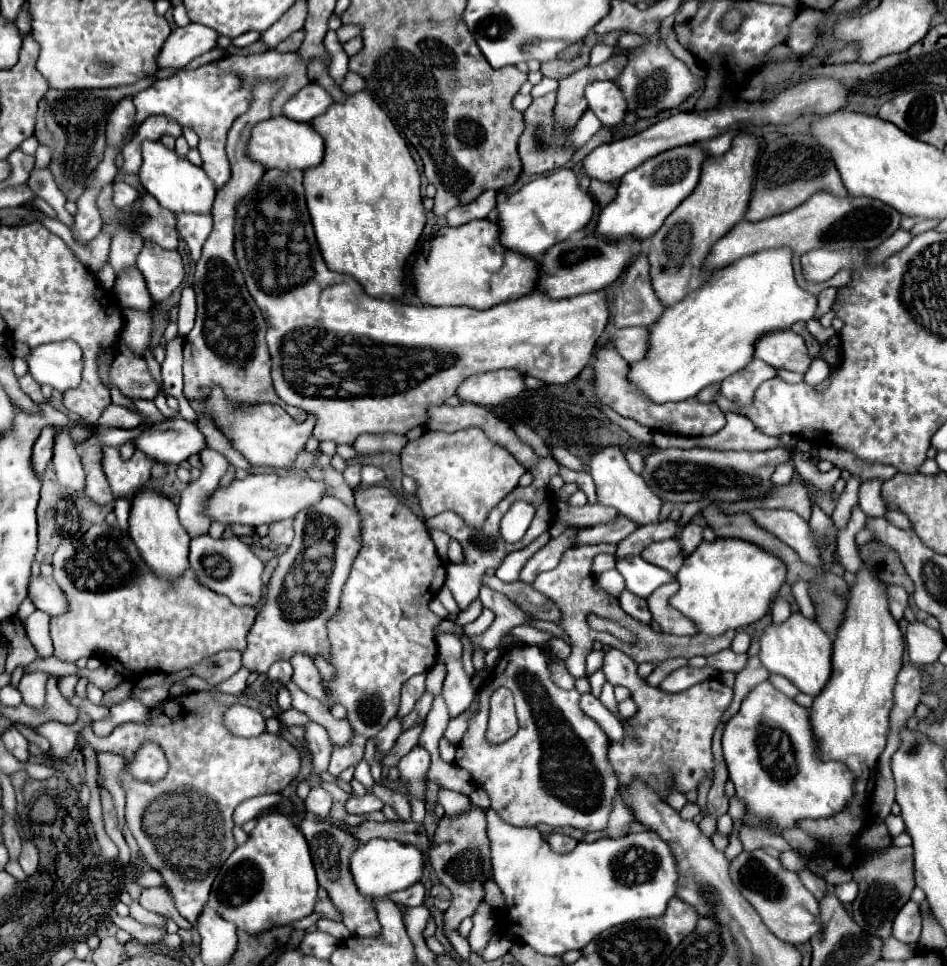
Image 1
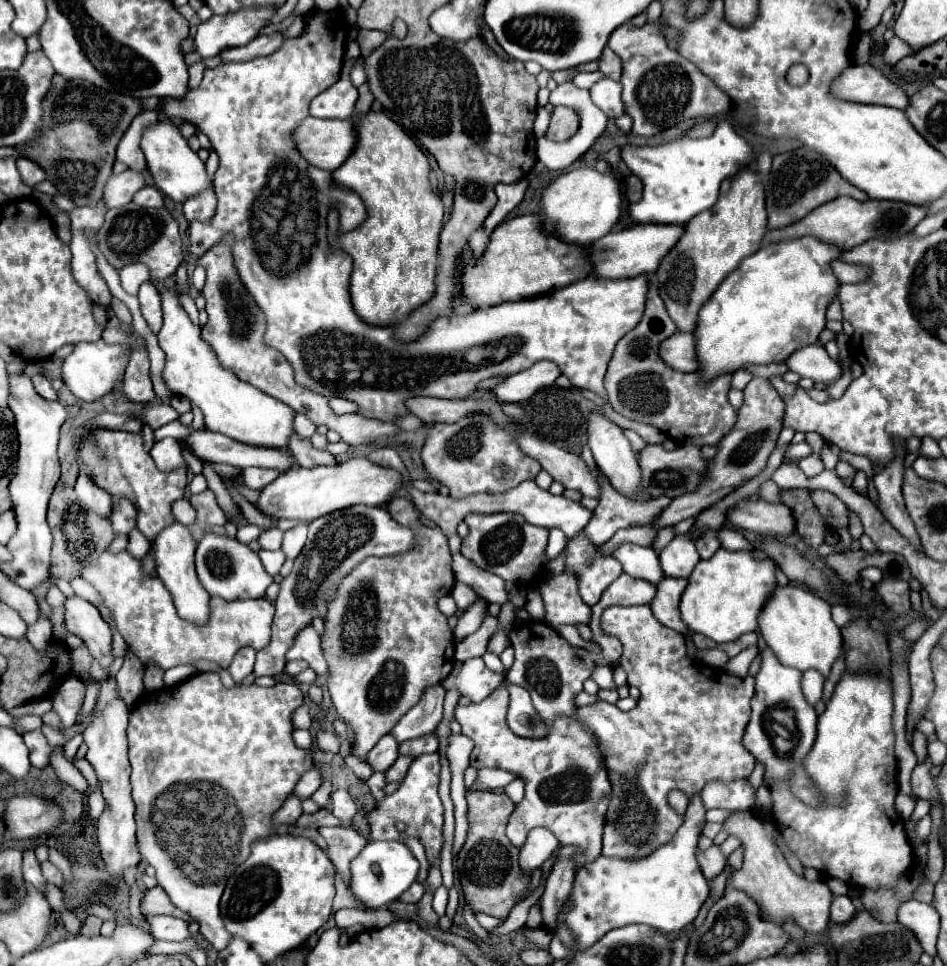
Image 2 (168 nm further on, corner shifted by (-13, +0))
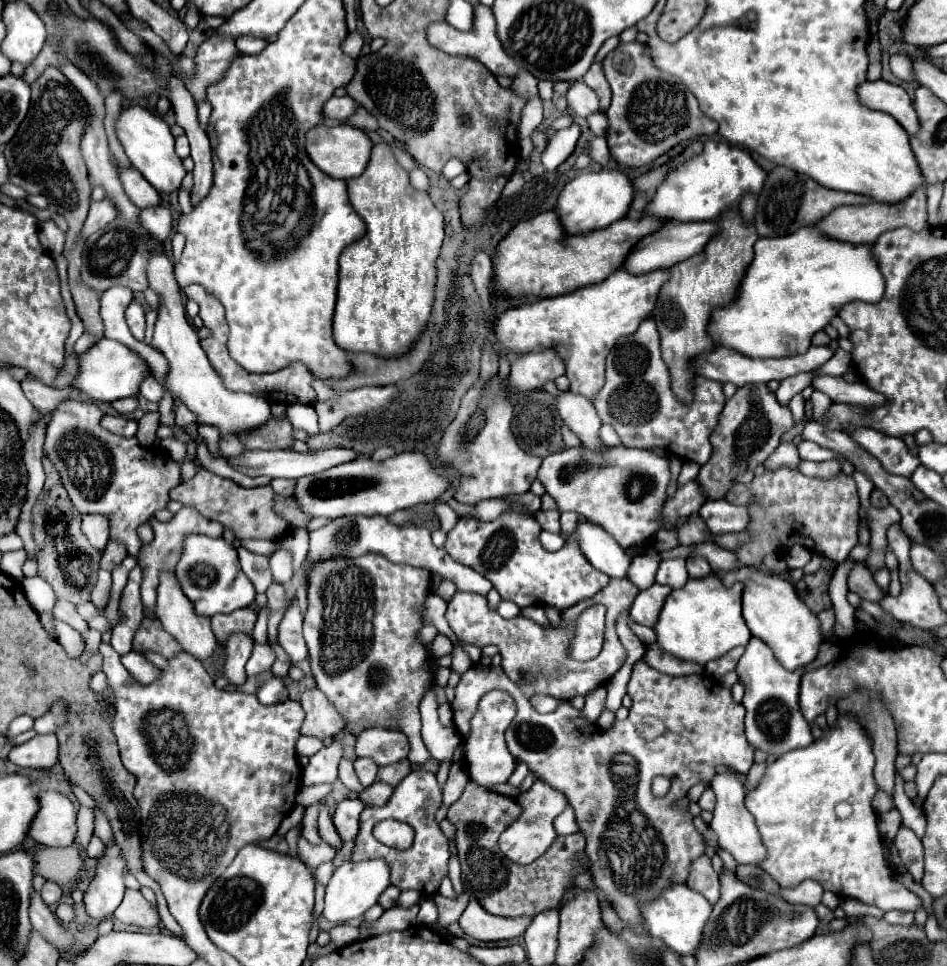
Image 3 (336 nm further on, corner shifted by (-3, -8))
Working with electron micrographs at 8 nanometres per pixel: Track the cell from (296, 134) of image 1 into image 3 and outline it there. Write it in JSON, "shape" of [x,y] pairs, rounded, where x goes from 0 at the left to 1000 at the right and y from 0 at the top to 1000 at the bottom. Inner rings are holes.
{"shape":[[[337,128],[337,130],[331,130],[328,135],[324,135],[324,139],[322,139],[322,155],[324,155],[328,168],[345,182],[358,184],[358,186],[379,182],[390,168],[392,153],[394,153],[394,147],[385,141],[385,137],[379,133],[373,133],[369,128],[360,128],[360,130],[352,130],[352,133]]]}

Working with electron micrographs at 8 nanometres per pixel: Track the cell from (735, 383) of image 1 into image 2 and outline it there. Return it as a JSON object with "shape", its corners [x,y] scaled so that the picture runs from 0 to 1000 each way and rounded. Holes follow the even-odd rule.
{"shape":[[[795,391],[787,400],[785,406],[787,406],[787,414],[785,414],[785,420],[778,427],[776,443],[772,443],[772,447],[766,449],[763,455],[757,460],[757,470],[749,478],[749,487],[742,493],[742,499],[732,509],[725,509],[723,513],[711,516],[706,526],[692,540],[694,547],[711,545],[711,542],[715,542],[723,536],[736,536],[744,526],[757,522],[770,509],[785,503],[789,497],[797,495],[808,484],[810,474],[818,466],[823,447],[827,443],[829,418],[827,418],[825,410],[820,408],[820,404],[814,400],[814,395],[810,391]]]}

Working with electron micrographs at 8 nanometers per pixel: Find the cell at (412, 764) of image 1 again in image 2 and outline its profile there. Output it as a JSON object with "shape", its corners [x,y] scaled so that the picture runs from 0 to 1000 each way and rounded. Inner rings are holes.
{"shape":[[[447,781],[432,793],[432,799],[419,820],[413,824],[407,824],[402,830],[396,830],[396,834],[390,839],[390,863],[392,870],[419,870],[428,872],[430,865],[440,867],[449,876],[449,884],[455,896],[466,894],[466,880],[468,880],[468,832],[461,822],[464,816],[464,781]],[[419,851],[428,851],[430,859],[428,863],[421,863],[417,857]]]}

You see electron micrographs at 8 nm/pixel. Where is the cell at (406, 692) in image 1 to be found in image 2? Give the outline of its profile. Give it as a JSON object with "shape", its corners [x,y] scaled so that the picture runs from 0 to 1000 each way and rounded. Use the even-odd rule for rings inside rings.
{"shape":[[[466,708],[453,710],[440,731],[432,735],[411,758],[421,770],[445,764],[455,760],[461,749],[468,745],[468,723],[470,723],[470,712]]]}

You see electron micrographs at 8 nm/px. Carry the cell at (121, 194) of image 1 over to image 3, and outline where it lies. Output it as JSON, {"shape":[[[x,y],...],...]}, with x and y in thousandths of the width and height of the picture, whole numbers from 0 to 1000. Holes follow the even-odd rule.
{"shape":[[[159,213],[159,215],[151,215],[147,219],[149,232],[151,236],[168,248],[174,248],[181,240],[181,219],[174,213]]]}

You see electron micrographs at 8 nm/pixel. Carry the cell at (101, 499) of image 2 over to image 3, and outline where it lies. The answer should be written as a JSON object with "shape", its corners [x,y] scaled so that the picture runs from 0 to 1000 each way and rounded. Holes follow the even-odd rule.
{"shape":[[[86,532],[86,538],[88,538],[88,553],[102,569],[109,569],[115,559],[115,538],[107,532]]]}

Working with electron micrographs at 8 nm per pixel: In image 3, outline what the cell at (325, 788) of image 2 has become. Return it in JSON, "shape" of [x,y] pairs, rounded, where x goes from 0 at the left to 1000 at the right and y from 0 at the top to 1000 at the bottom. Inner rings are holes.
{"shape":[[[339,830],[324,834],[322,843],[320,843],[320,849],[318,849],[318,855],[320,855],[318,865],[324,867],[331,874],[339,874],[337,863],[335,863],[335,845],[337,845],[337,839],[339,839]]]}

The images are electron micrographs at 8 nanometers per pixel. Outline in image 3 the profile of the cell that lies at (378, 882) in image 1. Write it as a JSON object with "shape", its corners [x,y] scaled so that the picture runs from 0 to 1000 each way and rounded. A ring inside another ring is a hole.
{"shape":[[[402,888],[398,890],[383,890],[383,892],[362,892],[358,899],[354,899],[343,925],[343,942],[341,948],[347,954],[362,957],[371,950],[383,948],[392,938],[398,936],[398,930],[404,925],[404,921],[411,917],[411,899],[409,892]]]}

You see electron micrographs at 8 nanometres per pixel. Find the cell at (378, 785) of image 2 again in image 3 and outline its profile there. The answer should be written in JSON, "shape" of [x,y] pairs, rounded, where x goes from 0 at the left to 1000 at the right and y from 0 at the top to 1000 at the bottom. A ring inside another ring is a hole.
{"shape":[[[360,787],[358,789],[358,807],[369,816],[369,818],[373,818],[373,820],[381,820],[383,818],[383,814],[381,814],[381,810],[377,807],[377,801],[375,801],[375,797],[373,797],[373,789],[371,787]]]}

